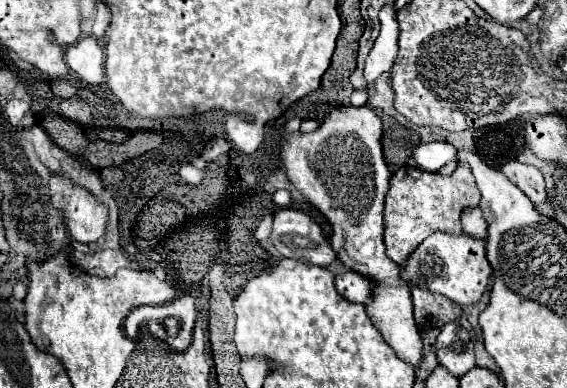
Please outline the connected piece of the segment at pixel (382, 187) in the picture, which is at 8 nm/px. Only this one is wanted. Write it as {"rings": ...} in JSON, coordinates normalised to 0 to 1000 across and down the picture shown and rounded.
{"rings":[[[651,276],[587,281],[577,312],[552,343],[510,343],[496,353],[496,415],[506,456],[584,575],[584,631],[594,662],[633,704],[651,704],[665,724],[658,776],[644,781],[658,838],[707,925],[735,946],[746,879],[728,827],[721,740],[704,719],[704,683],[686,673],[675,631],[675,523],[686,492],[690,441],[675,399],[675,317]]]}

